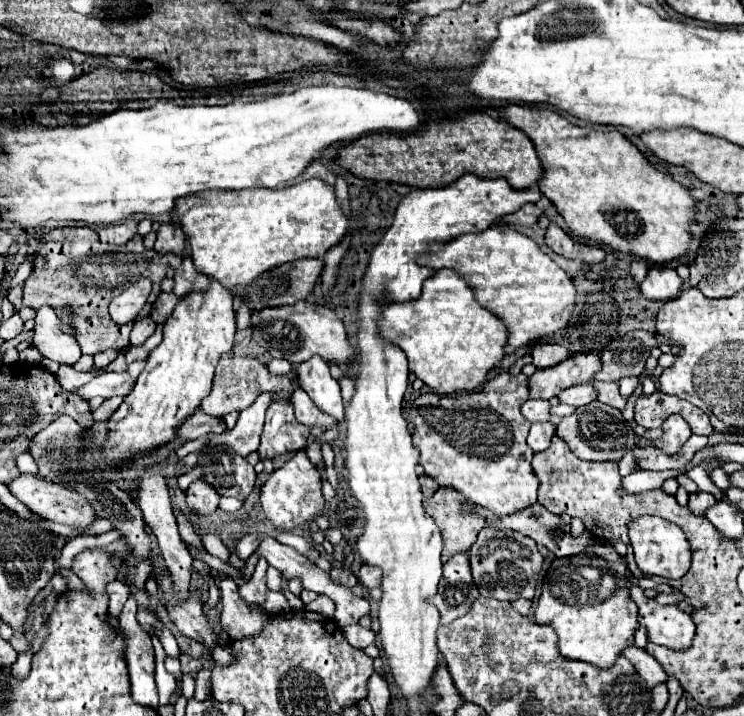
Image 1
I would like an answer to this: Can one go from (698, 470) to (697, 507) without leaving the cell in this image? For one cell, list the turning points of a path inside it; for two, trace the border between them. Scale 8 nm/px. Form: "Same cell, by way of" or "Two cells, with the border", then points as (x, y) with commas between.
Two cells, with the border (697, 490), (712, 493), (715, 496), (717, 503)

